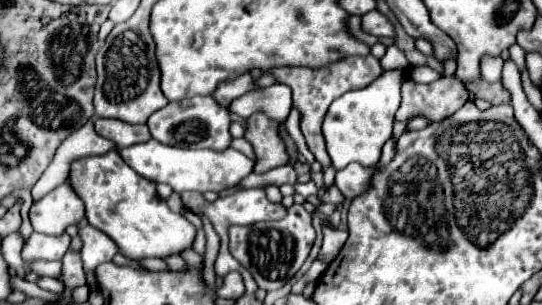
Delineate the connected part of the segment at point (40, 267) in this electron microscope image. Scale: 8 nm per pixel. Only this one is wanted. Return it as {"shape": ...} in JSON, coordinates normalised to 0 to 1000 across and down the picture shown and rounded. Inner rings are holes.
{"shape":[[[63,856],[54,866],[54,879],[74,905],[103,911],[114,882],[113,856]]]}

